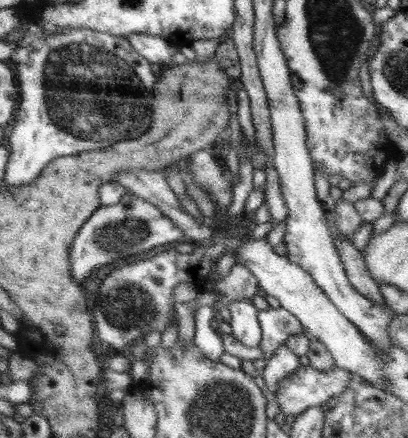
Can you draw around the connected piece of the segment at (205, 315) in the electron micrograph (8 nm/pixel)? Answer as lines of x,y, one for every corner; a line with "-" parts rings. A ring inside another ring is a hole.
205,305
197,309
197,312
194,314
196,330
193,341
195,347
199,347
205,357
219,361
221,354
224,353
224,336
211,327
211,321
215,319
215,316
217,316
217,310
211,306

